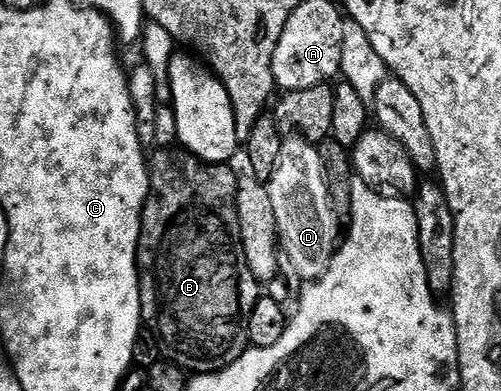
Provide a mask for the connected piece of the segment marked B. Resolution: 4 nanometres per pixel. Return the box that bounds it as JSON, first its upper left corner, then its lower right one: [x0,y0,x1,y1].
[135,146,261,374]

